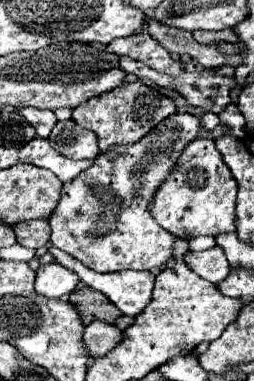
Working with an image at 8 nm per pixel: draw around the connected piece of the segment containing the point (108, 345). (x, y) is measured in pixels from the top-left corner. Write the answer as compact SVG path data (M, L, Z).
M100 320L88 324L82 334L84 350L92 358L106 356L108 352L114 350L116 344L120 344L122 338L124 338L124 332L120 328L106 322L100 322Z

